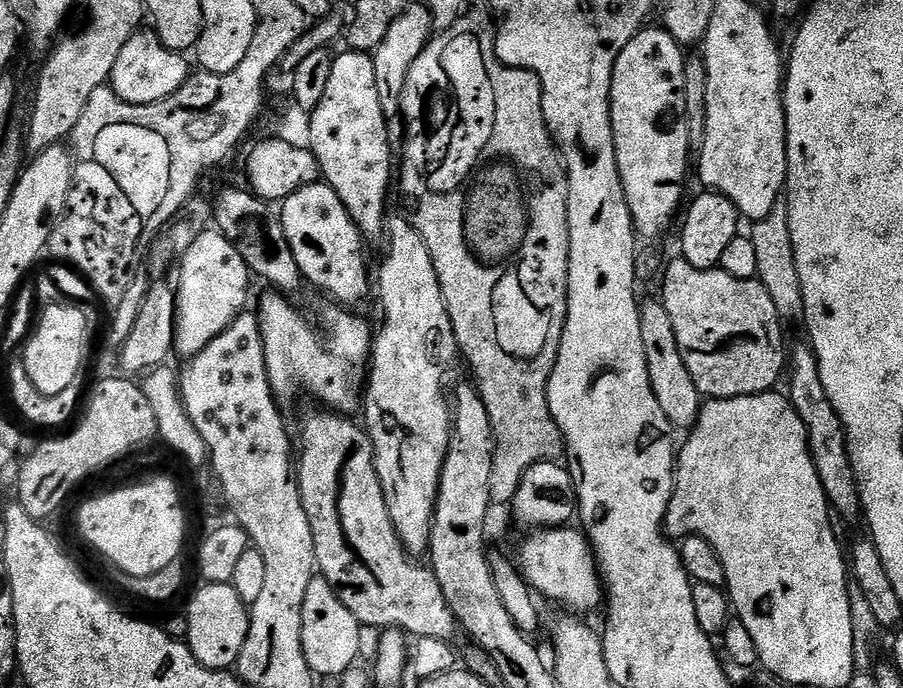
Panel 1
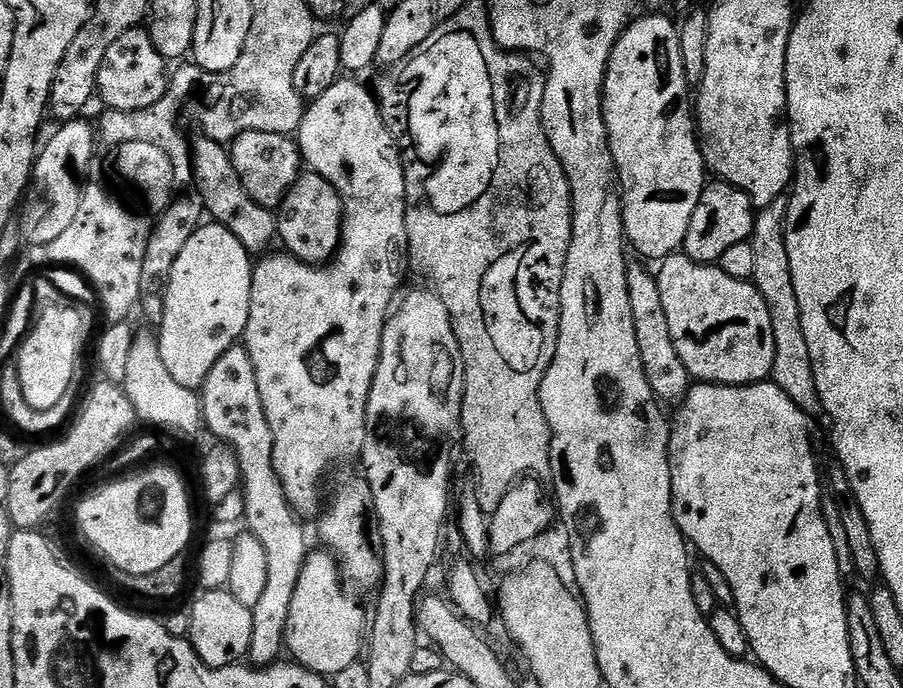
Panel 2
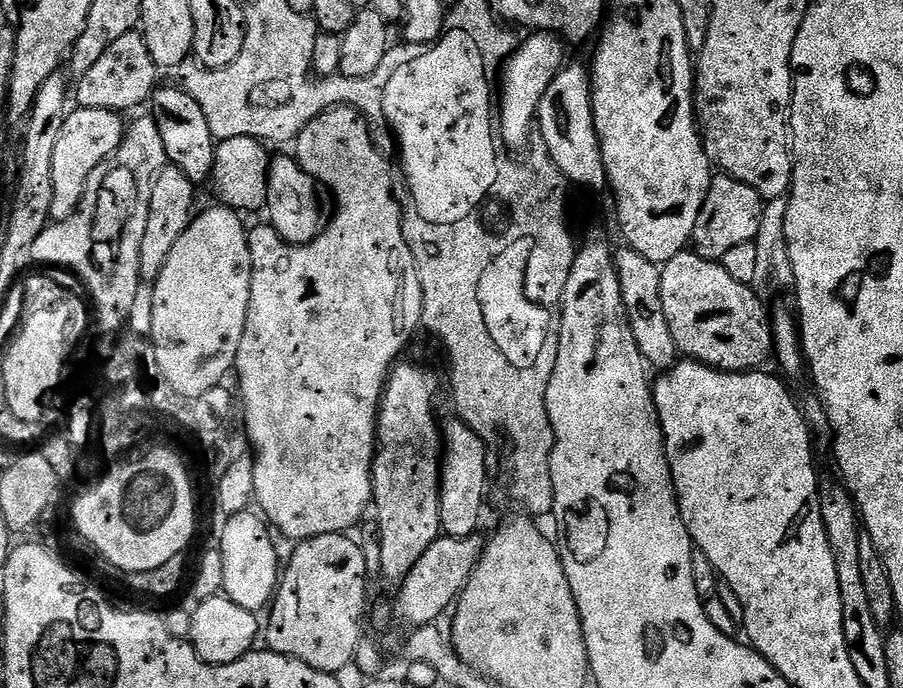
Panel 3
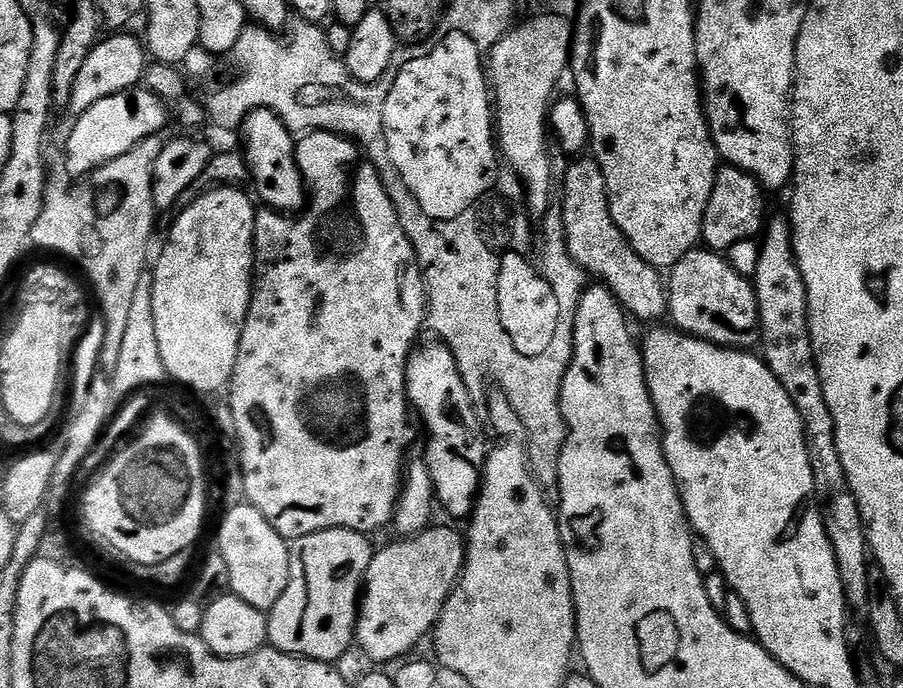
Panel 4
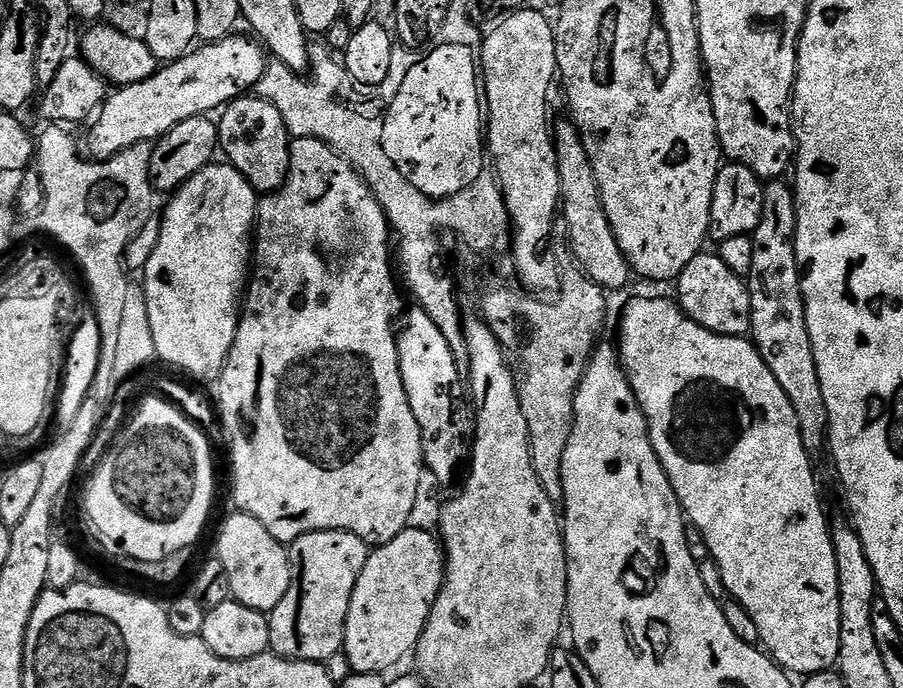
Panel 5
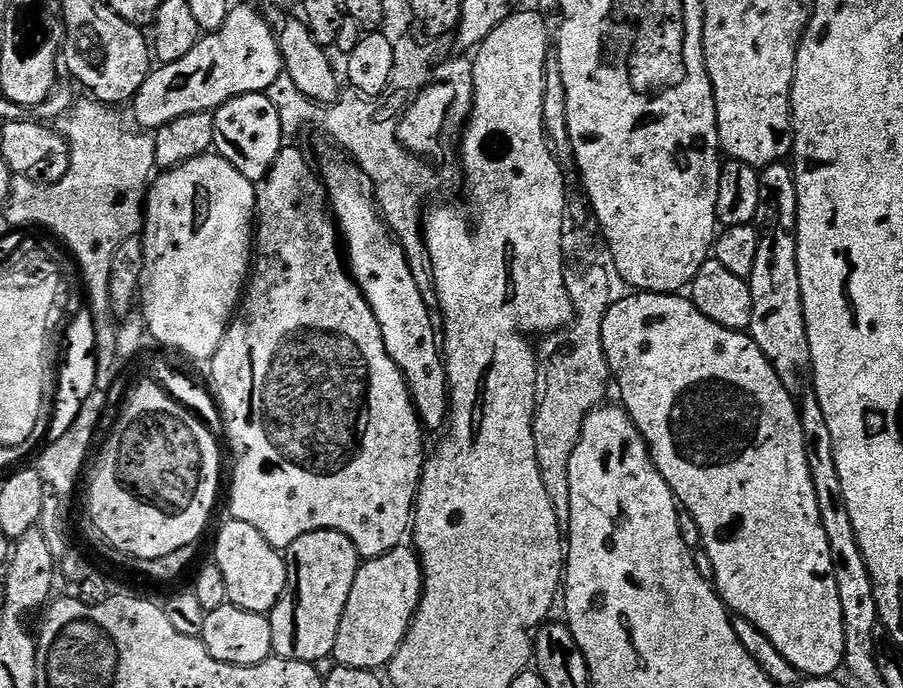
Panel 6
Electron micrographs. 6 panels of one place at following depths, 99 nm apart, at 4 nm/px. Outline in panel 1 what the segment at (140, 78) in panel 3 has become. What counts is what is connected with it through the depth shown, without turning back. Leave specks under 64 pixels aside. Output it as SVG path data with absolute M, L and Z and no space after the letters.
M137 29L122 46L110 77L111 85L120 90L123 99L134 106L147 106L168 98L183 86L192 72L192 66L189 66L181 51L166 47L155 29L146 29Z

